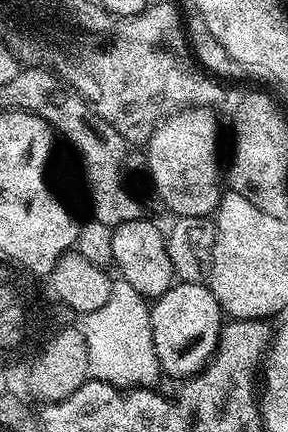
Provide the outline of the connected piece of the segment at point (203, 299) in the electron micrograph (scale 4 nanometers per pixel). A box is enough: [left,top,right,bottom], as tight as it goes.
[149,282,223,378]

